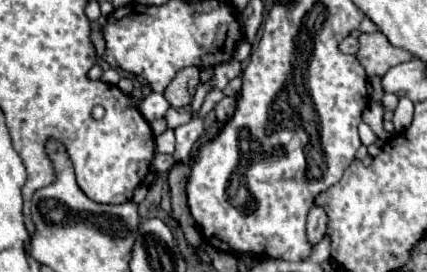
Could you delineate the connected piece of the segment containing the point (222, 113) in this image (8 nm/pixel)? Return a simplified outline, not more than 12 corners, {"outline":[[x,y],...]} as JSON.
{"outline":[[223,97],[215,105],[219,123],[225,123],[237,109],[235,97]]}

